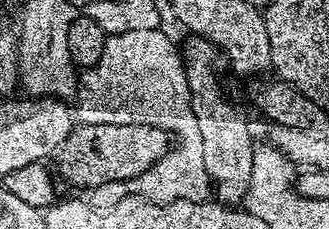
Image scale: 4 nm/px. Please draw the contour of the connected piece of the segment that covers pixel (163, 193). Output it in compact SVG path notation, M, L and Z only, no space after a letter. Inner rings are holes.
M134 29L132 33L111 35L106 38L103 57L94 67L86 67L80 72L75 96L75 115L81 123L87 125L123 125L127 123L141 124L142 126L158 127L169 132L175 142L170 146L168 153L159 160L147 173L122 183L108 183L96 187L91 192L92 206L98 209L108 209L119 201L127 198L150 199L152 203L174 203L175 201L195 201L204 203L211 195L211 180L201 146L203 137L199 133L197 118L193 112L193 104L189 98L189 86L183 66L183 55L177 47L164 35L161 29Z

